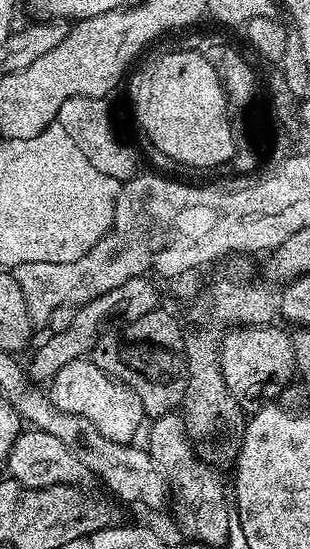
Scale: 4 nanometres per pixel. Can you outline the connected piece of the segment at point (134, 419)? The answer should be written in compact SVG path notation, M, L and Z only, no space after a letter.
M80 357L62 367L48 382L47 392L49 400L59 411L86 417L104 437L120 445L132 442L133 436L141 429L141 421L146 420L139 395L135 395L135 391L128 389L122 381L109 377L102 369L95 367L89 357Z

